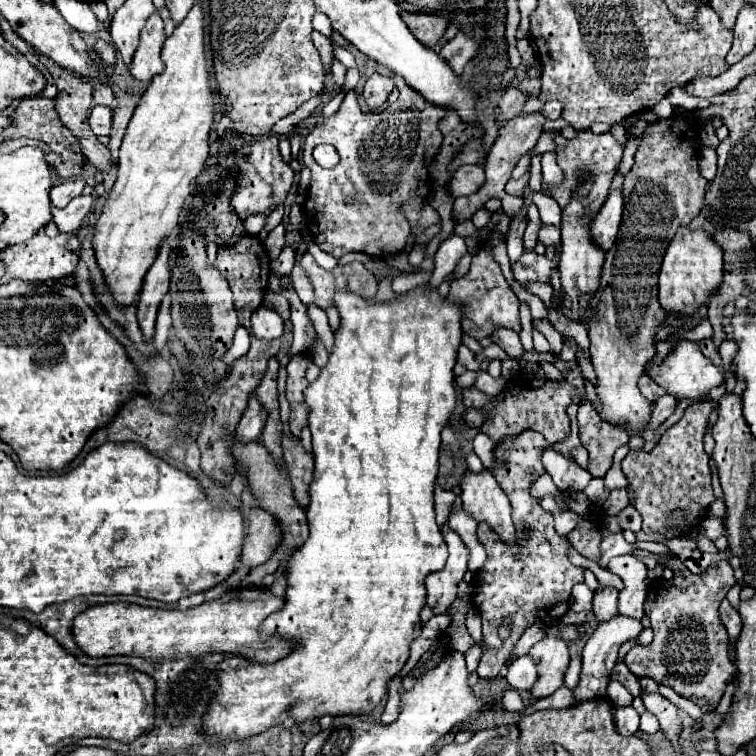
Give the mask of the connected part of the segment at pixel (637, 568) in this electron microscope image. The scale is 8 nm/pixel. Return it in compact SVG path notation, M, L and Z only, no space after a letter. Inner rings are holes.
M623 556L623 560L613 558L609 562L609 570L617 574L625 588L619 592L619 614L627 614L631 618L643 618L643 604L647 598L647 566L641 558Z

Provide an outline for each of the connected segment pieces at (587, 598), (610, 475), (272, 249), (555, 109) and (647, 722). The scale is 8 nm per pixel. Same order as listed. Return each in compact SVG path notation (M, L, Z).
M584 582L573 587L571 597L573 599L570 606L571 610L580 612L592 609L594 591L591 591Z
M617 464L611 466L611 470L605 474L603 478L605 482L605 490L613 490L613 488L627 488L627 478L621 474L621 468Z
M280 223L275 229L273 229L269 236L263 242L265 246L265 250L267 250L267 254L269 254L269 258L272 260L276 260L281 253L285 245L285 226L283 223Z
M549 100L545 106L543 106L543 114L547 114L549 120L557 120L563 112L563 104L557 102L557 100Z
M651 712L641 714L641 730L647 732L647 734L653 734L653 732L659 730L659 722L657 722L657 718Z

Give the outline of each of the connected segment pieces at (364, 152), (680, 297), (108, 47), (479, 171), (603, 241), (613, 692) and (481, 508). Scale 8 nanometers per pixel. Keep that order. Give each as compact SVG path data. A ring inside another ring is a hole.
M397 78L397 88L401 92L397 102L389 104L387 110L383 110L381 114L361 112L355 94L347 94L337 114L331 116L325 124L317 124L305 140L303 162L313 172L305 202L307 228L313 234L313 240L319 244L319 248L331 252L335 258L341 258L345 252L367 252L379 258L397 254L405 246L405 238L409 236L409 222L399 212L399 204L413 196L427 196L431 190L427 166L431 158L439 152L441 132L437 124L449 114L449 110L431 106L423 100L423 96L413 92L401 78ZM321 142L333 144L339 152L339 164L331 170L323 170L311 156L313 148Z
M679 226L669 248L663 256L661 272L659 272L659 302L665 310L683 310L691 312L695 306L707 302L711 290L719 286L723 278L723 250L717 246L713 236L709 236L703 228L689 230L687 226Z
M97 40L93 48L95 48L95 52L101 56L101 60L103 60L105 64L113 64L113 62L115 62L115 46L113 46L113 44L103 42L103 40Z
M461 166L453 180L449 182L449 190L455 198L459 196L471 196L485 184L485 170L483 166Z
M611 190L605 204L601 206L599 214L595 216L595 222L591 226L593 238L603 246L603 250L609 250L617 238L619 224L623 216L623 190Z
M609 682L607 694L609 694L609 698L611 698L611 702L613 702L615 706L627 706L627 704L631 704L631 700L633 700L633 696L629 694L629 690L623 688L619 682Z
M489 470L481 474L467 472L461 480L461 500L463 510L475 518L475 522L485 522L491 530L513 550L521 550L515 540L515 524L511 520L511 504L507 494L499 488Z

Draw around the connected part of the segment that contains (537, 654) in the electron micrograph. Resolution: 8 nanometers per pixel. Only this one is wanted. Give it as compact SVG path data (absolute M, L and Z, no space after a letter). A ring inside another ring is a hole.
M559 622L549 624L545 638L529 650L539 670L539 680L531 688L535 698L545 698L563 686L563 676L571 662L571 654L569 642L563 638L561 628L563 626Z

